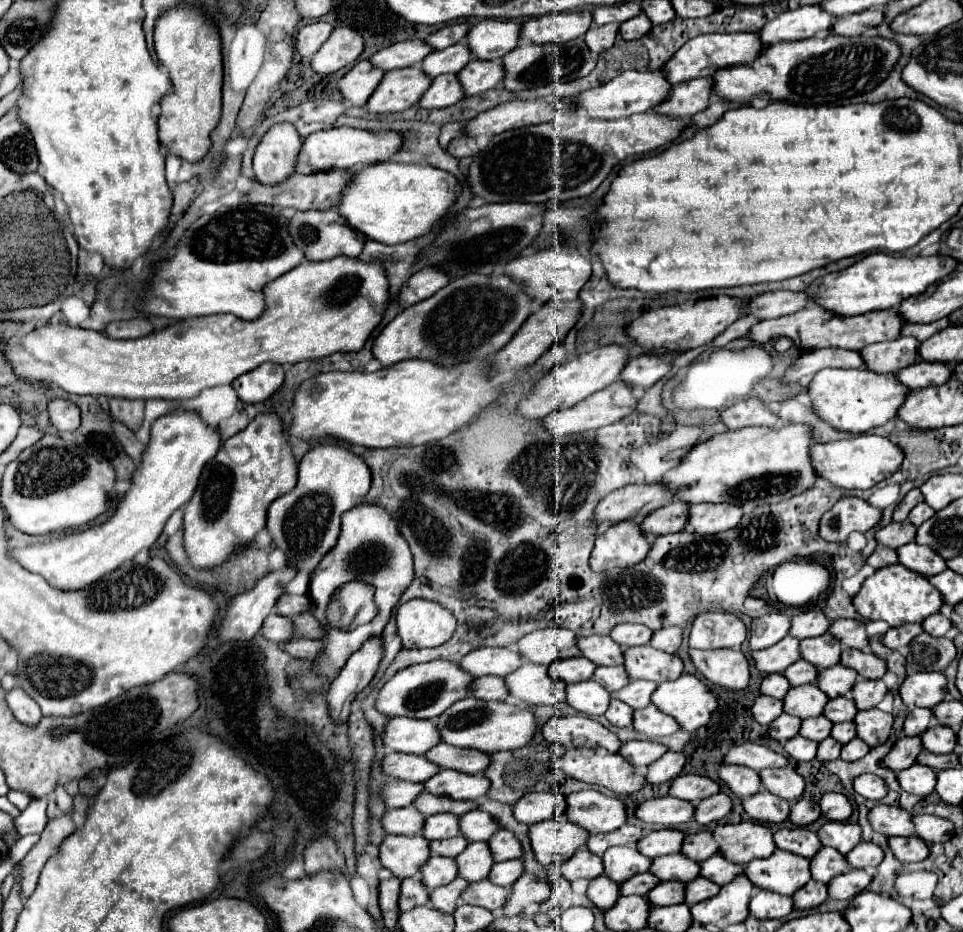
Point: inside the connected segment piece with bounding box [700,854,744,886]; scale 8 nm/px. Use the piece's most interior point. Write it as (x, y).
(715, 869)

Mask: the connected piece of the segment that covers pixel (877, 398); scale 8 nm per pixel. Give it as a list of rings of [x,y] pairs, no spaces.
[[[866,368],[858,370],[822,370],[818,372],[806,388],[812,398],[812,412],[830,424],[834,430],[864,434],[874,426],[884,426],[892,418],[896,418],[898,404],[906,400],[908,388],[902,388],[898,380],[892,376],[878,376],[876,372],[866,372]]]

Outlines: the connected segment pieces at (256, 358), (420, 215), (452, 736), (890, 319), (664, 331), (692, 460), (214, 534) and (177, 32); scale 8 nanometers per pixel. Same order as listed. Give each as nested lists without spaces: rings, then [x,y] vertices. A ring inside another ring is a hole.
[[[336,256],[332,260],[322,260],[322,262],[308,262],[304,260],[302,264],[298,264],[296,268],[292,268],[290,272],[278,276],[276,280],[264,284],[266,288],[262,288],[262,294],[266,298],[266,308],[262,312],[262,316],[258,316],[256,320],[242,320],[234,314],[214,314],[214,316],[196,316],[196,318],[186,318],[186,320],[180,320],[176,324],[170,324],[162,330],[154,330],[152,334],[148,336],[142,336],[142,338],[136,338],[136,340],[114,340],[114,338],[108,338],[104,336],[102,332],[96,332],[96,330],[84,330],[84,328],[74,328],[74,326],[68,326],[64,322],[60,324],[46,324],[40,328],[40,336],[30,336],[30,340],[22,342],[22,344],[4,344],[4,356],[8,360],[8,364],[12,366],[14,374],[22,380],[28,380],[28,382],[44,382],[44,384],[54,384],[58,388],[62,388],[64,392],[68,394],[86,394],[86,396],[106,396],[106,398],[140,398],[140,400],[150,400],[150,398],[160,398],[160,400],[188,400],[188,398],[194,398],[198,396],[204,388],[208,386],[220,386],[220,384],[232,384],[232,380],[236,380],[240,374],[246,374],[254,368],[258,368],[260,364],[264,362],[274,362],[274,364],[296,364],[296,362],[304,362],[304,360],[320,360],[320,358],[326,358],[334,352],[358,352],[366,338],[370,336],[370,332],[380,324],[382,320],[382,314],[384,314],[384,308],[386,308],[386,302],[388,302],[388,284],[386,284],[386,274],[382,272],[382,264],[362,264],[360,260],[356,258],[346,258],[346,256]]]
[[[378,162],[356,170],[346,184],[336,212],[350,222],[352,228],[382,240],[382,244],[400,244],[430,232],[444,212],[456,200],[456,178],[428,164]]]
[[[466,696],[458,700],[458,704],[452,704],[446,712],[442,712],[442,716],[436,718],[436,726],[442,742],[458,748],[474,748],[492,754],[526,746],[534,736],[536,720],[534,714],[526,708],[510,706],[506,702],[484,702],[474,696]]]
[[[802,308],[790,316],[762,320],[750,328],[750,338],[758,344],[768,344],[774,336],[788,336],[800,350],[820,350],[820,348],[844,348],[844,350],[860,350],[868,344],[876,344],[882,340],[896,340],[900,336],[902,320],[894,316],[894,310],[882,312],[866,312],[862,316],[848,316],[842,320],[840,316],[830,316],[822,312],[822,308]]]
[[[716,296],[710,300],[688,300],[678,306],[666,306],[658,310],[648,310],[626,326],[626,334],[642,348],[650,350],[692,350],[712,342],[718,334],[726,330],[734,320],[738,320],[738,312],[734,312],[734,300],[728,296]]]
[[[788,424],[780,430],[776,428],[742,428],[742,430],[734,430],[734,432],[724,432],[724,434],[716,434],[710,440],[692,446],[680,460],[680,464],[676,468],[672,468],[670,472],[666,472],[662,476],[662,486],[666,486],[674,498],[686,502],[686,504],[700,504],[700,502],[710,502],[710,504],[718,504],[718,502],[728,502],[728,504],[736,504],[736,506],[744,506],[746,500],[754,506],[758,504],[772,504],[784,498],[790,498],[798,492],[808,490],[814,482],[814,470],[810,464],[810,430],[804,424]]]
[[[260,414],[256,416],[242,432],[238,432],[236,436],[228,438],[222,448],[216,454],[216,460],[212,464],[212,460],[204,466],[198,488],[192,496],[192,500],[184,506],[184,550],[188,554],[190,564],[196,570],[212,570],[224,562],[228,562],[228,558],[238,550],[248,546],[256,534],[266,526],[266,514],[268,514],[268,506],[288,494],[294,486],[296,486],[296,462],[292,452],[286,446],[288,438],[284,432],[284,424],[276,414]],[[236,446],[246,446],[250,450],[250,460],[244,464],[236,464],[228,452]]]
[[[180,4],[160,16],[158,28],[154,30],[154,44],[158,60],[174,84],[174,92],[160,102],[160,142],[168,154],[184,162],[202,162],[212,146],[210,132],[220,122],[222,106],[222,52],[218,30],[198,8]]]

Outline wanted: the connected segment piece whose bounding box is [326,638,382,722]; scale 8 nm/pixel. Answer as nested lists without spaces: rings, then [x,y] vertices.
[[[370,638],[358,652],[354,652],[328,690],[330,718],[334,722],[348,722],[350,704],[374,678],[378,662],[382,660],[382,640]]]

